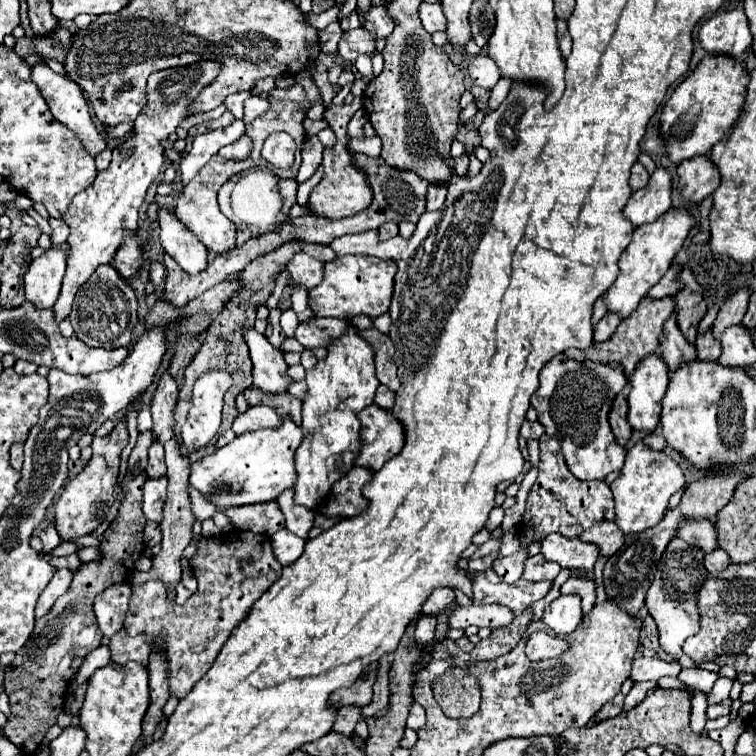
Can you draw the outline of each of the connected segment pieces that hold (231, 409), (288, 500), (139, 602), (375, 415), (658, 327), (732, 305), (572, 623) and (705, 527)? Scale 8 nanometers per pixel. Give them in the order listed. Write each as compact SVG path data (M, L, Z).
M285 243L283 247L267 253L267 255L261 255L259 259L251 261L245 271L241 271L241 283L243 283L243 289L241 289L241 295L235 295L235 299L211 321L209 329L207 329L207 337L199 349L199 353L193 357L193 361L189 363L187 371L185 371L185 383L179 391L179 403L177 403L177 409L175 409L175 428L174 432L177 438L180 438L180 432L182 426L187 419L189 409L191 408L191 389L195 385L195 379L205 373L205 371L211 371L211 369L225 369L233 375L232 386L227 390L224 396L223 406L223 418L220 427L221 431L229 429L238 415L236 409L235 399L243 389L247 389L251 383L253 383L253 377L251 377L251 359L247 355L247 345L243 343L243 327L253 327L255 323L255 313L257 313L257 307L261 303L267 301L269 293L273 291L273 283L275 283L275 275L291 261L291 257L301 249L301 243Z
M287 489L287 491L283 491L283 493L279 495L277 503L279 503L279 507L281 507L281 511L283 511L285 519L287 519L287 529L289 529L291 533L295 533L297 537L307 539L307 533L309 533L311 527L313 527L315 513L313 513L311 509L303 507L303 505L297 505L297 503L293 501L293 497L295 497L295 491L293 491L293 489Z
M239 529L215 539L201 537L197 553L191 557L191 571L199 581L199 589L187 599L185 605L171 603L160 581L133 585L123 627L129 635L145 633L151 651L157 649L157 635L163 637L161 649L167 659L169 693L177 699L183 699L211 669L231 631L249 615L253 603L281 577L279 561L271 555L269 537Z
M367 407L359 413L359 419L361 419L361 447L359 447L359 455L355 459L355 465L357 467L365 467L365 469L371 469L371 471L379 471L383 467L385 461L389 461L391 457L395 457L401 447L403 447L403 425L393 417L391 411L383 411L381 407Z
M643 297L639 307L621 321L621 325L617 327L617 331L603 343L593 343L589 349L581 351L576 348L569 348L564 352L567 358L577 361L587 359L595 359L595 361L603 361L603 363L611 363L611 365L623 365L625 373L631 373L633 367L637 365L639 359L653 355L659 351L659 339L663 335L663 323L665 319L675 311L675 303L671 297L663 297L663 299L651 299L651 297Z
M743 289L743 291L731 293L731 295L725 299L725 303L723 303L723 307L719 309L719 315L717 315L715 323L713 323L713 331L715 331L715 337L717 337L717 339L721 339L721 335L723 335L723 331L725 331L727 327L731 327L731 325L735 325L735 323L741 323L743 315L745 315L745 311L747 311L749 295L751 295L751 291L749 291L749 289Z
M559 595L543 613L543 623L557 635L575 631L581 623L581 599L579 595Z
M683 519L683 523L677 529L679 537L687 543L703 549L713 551L717 547L717 533L715 527L707 519Z

